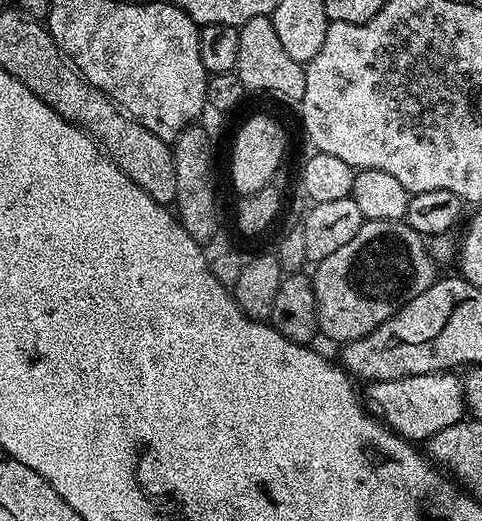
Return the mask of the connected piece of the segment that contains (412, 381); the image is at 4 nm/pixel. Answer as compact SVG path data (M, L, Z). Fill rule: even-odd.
M443 372L375 382L369 387L370 398L378 405L377 413L395 434L415 444L422 444L436 432L463 421L466 397L462 391L462 378L456 375L454 372Z

